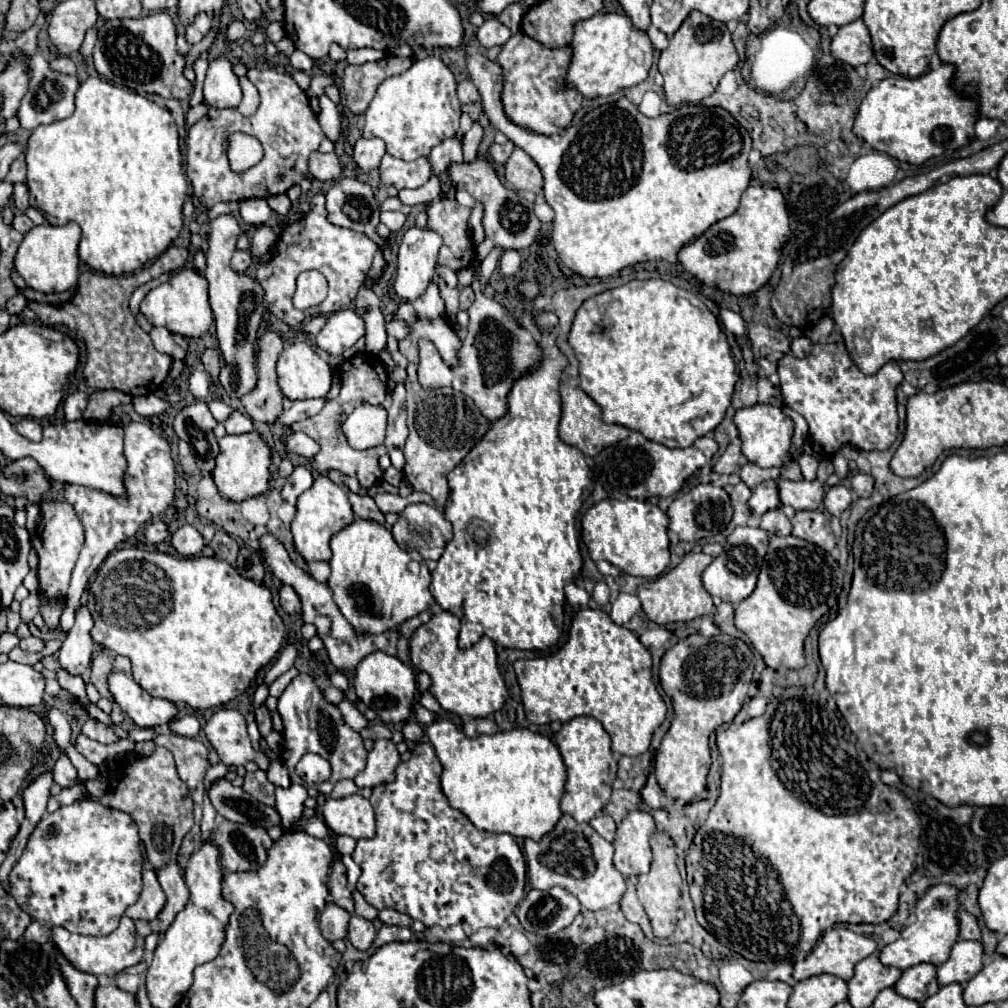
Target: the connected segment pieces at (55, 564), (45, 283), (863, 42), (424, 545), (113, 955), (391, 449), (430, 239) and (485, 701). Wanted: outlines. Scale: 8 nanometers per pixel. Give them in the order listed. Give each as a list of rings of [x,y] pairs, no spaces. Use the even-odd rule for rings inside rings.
[[[44,500],[40,504],[42,518],[38,522],[38,536],[42,542],[42,548],[36,548],[40,564],[38,564],[38,582],[40,582],[40,594],[42,594],[42,604],[40,604],[40,614],[46,622],[48,628],[58,628],[60,626],[60,616],[64,608],[58,608],[56,602],[64,600],[68,594],[68,584],[70,584],[70,574],[72,568],[78,560],[78,554],[84,544],[84,528],[80,518],[76,516],[74,508],[68,502],[58,502],[58,500]]]
[[[68,222],[66,226],[50,226],[50,224],[34,226],[24,236],[14,258],[14,266],[32,290],[64,292],[76,288],[78,266],[80,266],[78,242],[80,242],[80,226],[76,222]]]
[[[854,20],[850,24],[840,26],[838,34],[832,38],[832,56],[854,68],[870,62],[870,58],[874,56],[872,40],[862,20]]]
[[[410,504],[400,512],[392,534],[404,550],[416,550],[424,560],[438,560],[452,540],[452,524],[428,504]]]
[[[122,916],[120,926],[108,934],[108,936],[82,936],[82,934],[72,934],[66,928],[52,928],[52,940],[58,946],[58,950],[62,952],[62,956],[80,972],[86,974],[106,974],[106,976],[114,976],[116,972],[122,972],[134,964],[138,964],[144,956],[144,938],[136,932],[134,928],[134,920],[128,916]]]
[[[396,367],[389,374],[397,384],[392,392],[392,406],[388,408],[388,432],[386,432],[386,450],[392,460],[392,466],[396,470],[402,470],[404,466],[404,442],[408,438],[406,428],[406,369]]]
[[[410,228],[398,246],[398,272],[394,290],[400,298],[412,302],[424,294],[434,276],[442,238],[428,228]]]
[[[452,612],[434,614],[426,624],[416,628],[410,638],[410,660],[416,670],[426,672],[432,678],[430,694],[440,702],[440,706],[458,716],[484,718],[498,712],[508,696],[502,674],[498,672],[494,642],[488,636],[482,636],[474,646],[462,650],[458,648],[458,630],[460,620]]]

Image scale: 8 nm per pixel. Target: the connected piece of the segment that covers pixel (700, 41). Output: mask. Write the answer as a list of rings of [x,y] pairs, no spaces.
[[[690,12],[684,24],[672,34],[668,48],[662,50],[658,60],[658,70],[664,76],[664,92],[668,104],[678,106],[680,102],[700,102],[716,90],[720,78],[728,70],[734,70],[736,64],[738,54],[726,24],[712,20],[702,12]]]

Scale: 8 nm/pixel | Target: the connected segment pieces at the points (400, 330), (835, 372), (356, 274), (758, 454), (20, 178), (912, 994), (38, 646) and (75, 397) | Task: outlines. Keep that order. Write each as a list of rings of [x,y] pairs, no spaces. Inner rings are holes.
[[[388,320],[386,332],[388,332],[388,336],[394,336],[396,340],[402,340],[404,336],[408,336],[408,326],[402,320]]]
[[[814,344],[806,358],[794,358],[786,354],[780,358],[780,392],[788,408],[796,410],[808,422],[808,436],[820,446],[820,450],[832,458],[844,444],[854,444],[858,450],[886,450],[898,434],[898,412],[896,412],[896,388],[904,380],[896,362],[884,364],[880,372],[866,376],[850,360],[844,344]]]
[[[316,194],[310,200],[308,214],[302,220],[288,224],[282,230],[282,234],[278,236],[278,254],[270,262],[258,266],[256,278],[266,292],[264,306],[270,308],[274,316],[278,316],[282,322],[286,322],[292,328],[300,326],[306,318],[312,318],[312,316],[318,316],[318,314],[322,314],[322,316],[334,314],[334,312],[350,306],[350,302],[356,298],[356,292],[362,286],[362,282],[364,282],[364,278],[366,278],[366,274],[372,266],[372,258],[374,258],[376,250],[378,250],[378,244],[374,240],[370,240],[368,236],[354,232],[354,230],[332,226],[326,220],[324,194]],[[314,268],[320,270],[330,284],[328,298],[322,304],[308,308],[306,312],[298,312],[292,306],[292,296],[294,296],[294,290],[296,290],[296,278],[304,270],[314,270]]]
[[[754,404],[748,408],[740,408],[734,414],[734,424],[742,440],[742,452],[750,462],[762,468],[770,468],[770,466],[782,468],[790,460],[788,448],[790,448],[790,438],[794,432],[794,422],[780,408],[772,404]]]
[[[20,154],[20,156],[16,158],[16,162],[10,166],[10,172],[8,172],[6,180],[12,182],[12,184],[22,184],[22,182],[26,182],[26,162],[24,162],[24,156],[22,156],[22,154]]]
[[[918,964],[902,972],[900,980],[894,984],[894,990],[910,1000],[924,1002],[932,994],[938,992],[938,982],[936,982],[936,966],[932,964]]]
[[[30,636],[30,638],[20,640],[20,648],[22,648],[22,650],[26,650],[26,652],[40,652],[40,650],[44,648],[44,640]]]
[[[72,392],[72,394],[68,394],[63,403],[64,418],[66,420],[80,420],[82,412],[86,410],[86,402],[88,402],[86,392]]]

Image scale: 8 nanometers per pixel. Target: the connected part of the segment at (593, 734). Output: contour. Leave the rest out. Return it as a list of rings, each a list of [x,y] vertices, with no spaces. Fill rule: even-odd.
[[[578,716],[562,724],[560,732],[556,734],[556,746],[560,748],[562,760],[568,768],[568,780],[564,788],[566,792],[560,800],[560,810],[564,814],[570,814],[576,822],[590,822],[606,806],[612,792],[612,784],[616,780],[618,766],[612,758],[610,736],[598,720],[590,716]]]

